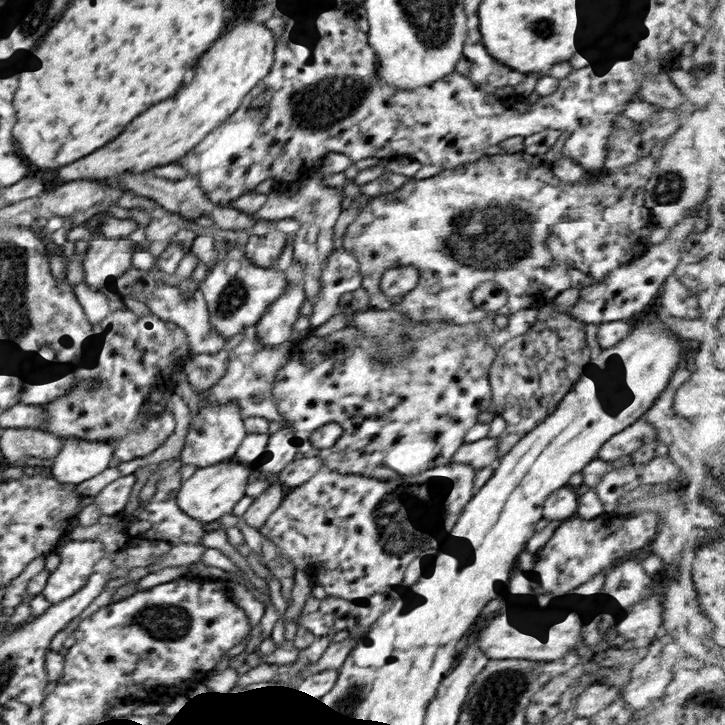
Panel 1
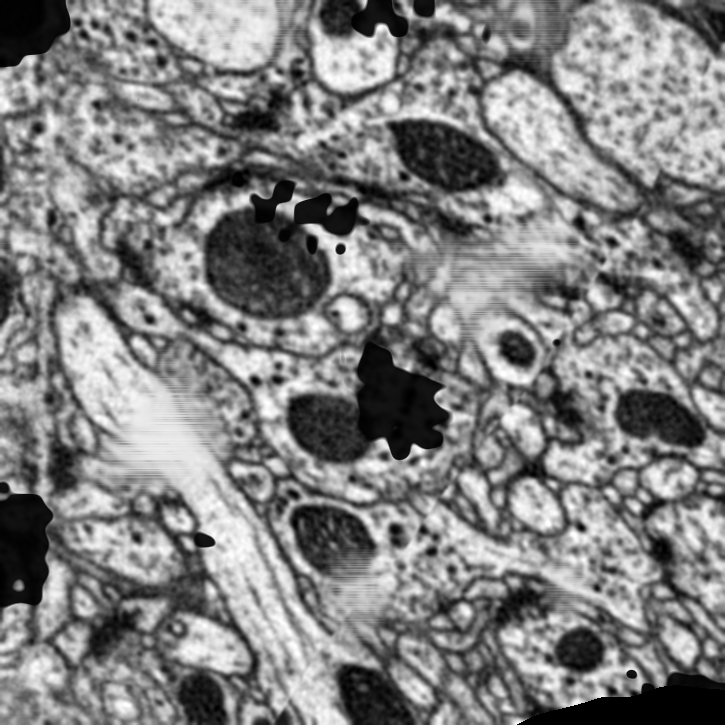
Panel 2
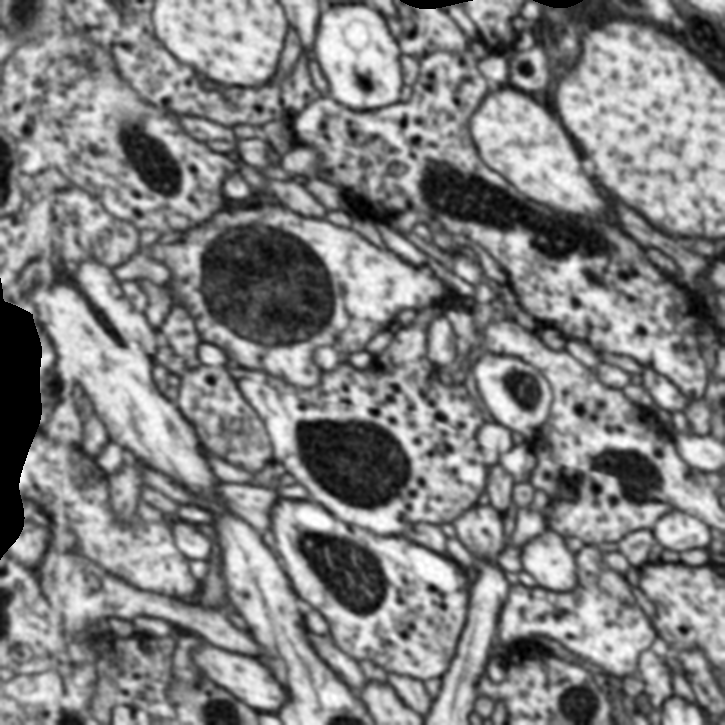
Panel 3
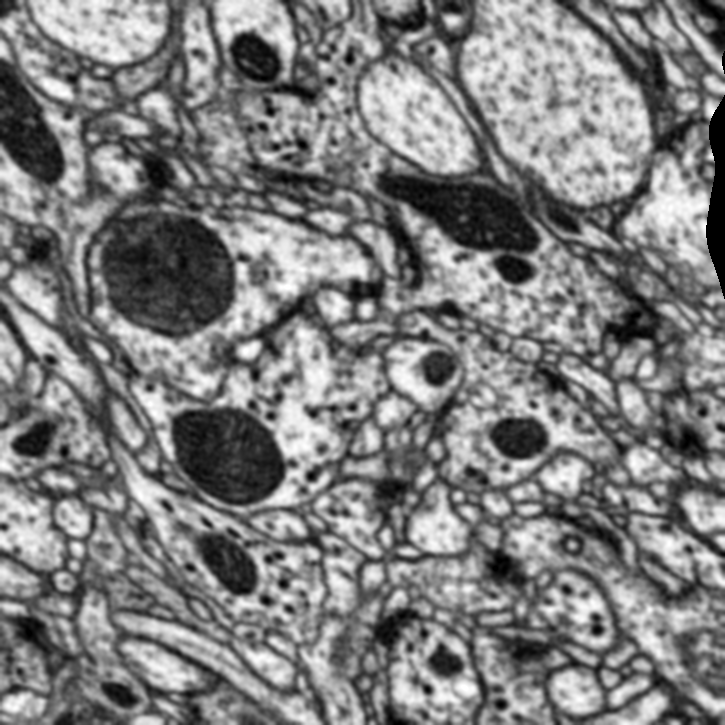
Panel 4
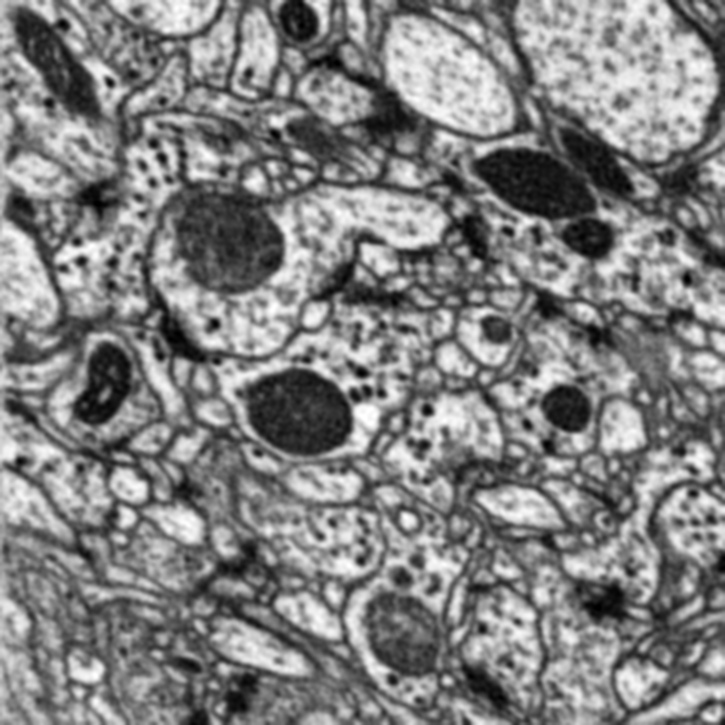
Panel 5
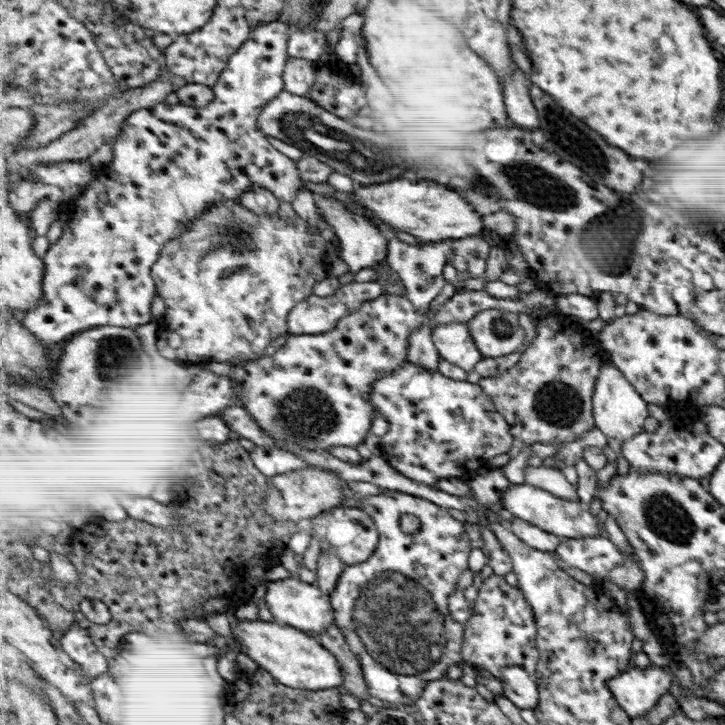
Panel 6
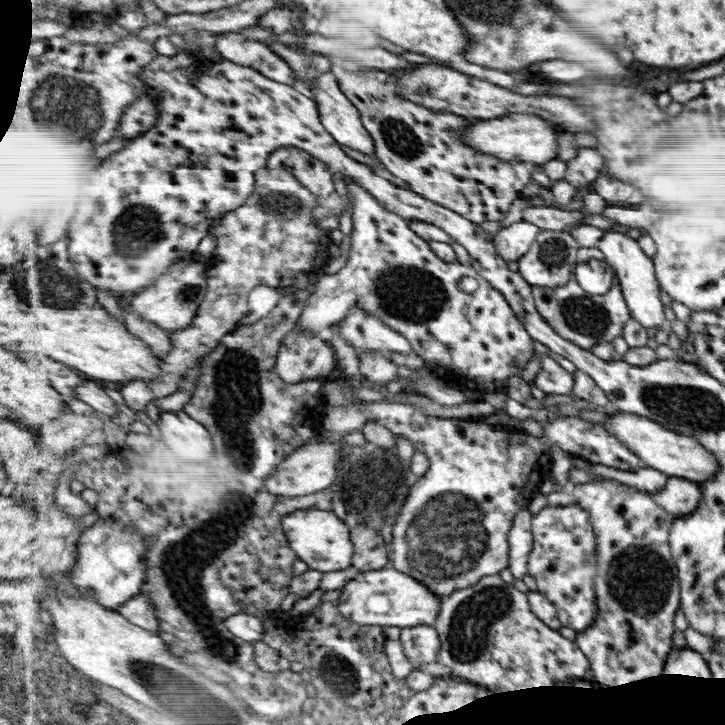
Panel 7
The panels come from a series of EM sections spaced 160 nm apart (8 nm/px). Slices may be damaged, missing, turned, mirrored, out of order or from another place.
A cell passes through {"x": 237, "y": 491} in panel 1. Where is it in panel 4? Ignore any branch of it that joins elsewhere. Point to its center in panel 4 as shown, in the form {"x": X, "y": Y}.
{"x": 430, "y": 525}

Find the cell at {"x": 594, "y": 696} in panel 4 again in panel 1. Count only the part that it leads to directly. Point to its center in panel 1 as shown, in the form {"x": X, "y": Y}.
{"x": 76, "y": 556}

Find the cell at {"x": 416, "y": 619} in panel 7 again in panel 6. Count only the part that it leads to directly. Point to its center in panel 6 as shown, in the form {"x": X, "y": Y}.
{"x": 296, "y": 659}

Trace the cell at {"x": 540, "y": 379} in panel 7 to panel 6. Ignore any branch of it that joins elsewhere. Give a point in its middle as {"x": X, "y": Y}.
{"x": 546, "y": 478}

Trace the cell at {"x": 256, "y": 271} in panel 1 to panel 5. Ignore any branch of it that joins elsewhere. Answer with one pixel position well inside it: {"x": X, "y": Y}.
{"x": 487, "y": 333}

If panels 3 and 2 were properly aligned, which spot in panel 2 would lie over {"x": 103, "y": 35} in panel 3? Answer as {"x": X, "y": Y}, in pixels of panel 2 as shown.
{"x": 93, "y": 19}

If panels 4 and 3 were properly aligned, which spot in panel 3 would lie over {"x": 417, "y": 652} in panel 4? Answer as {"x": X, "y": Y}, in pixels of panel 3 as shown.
{"x": 546, "y": 682}

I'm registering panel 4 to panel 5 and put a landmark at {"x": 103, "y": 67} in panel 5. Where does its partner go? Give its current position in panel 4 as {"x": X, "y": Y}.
{"x": 35, "y": 89}

